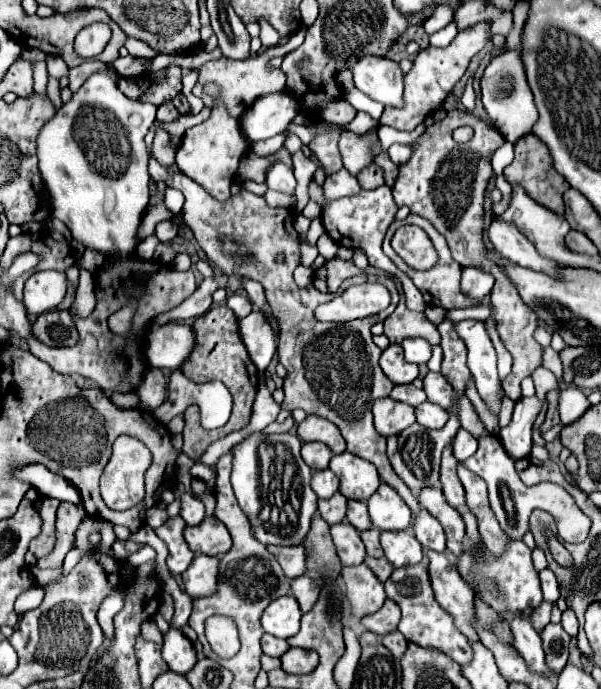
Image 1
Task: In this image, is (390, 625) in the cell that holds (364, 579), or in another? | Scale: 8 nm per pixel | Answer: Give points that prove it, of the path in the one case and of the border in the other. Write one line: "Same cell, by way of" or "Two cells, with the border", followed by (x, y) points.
Two cells, with the border (359, 621), (362, 618), (364, 618), (364, 616), (369, 616), (370, 614), (374, 614), (374, 612), (377, 612), (384, 605), (384, 602), (387, 599)

